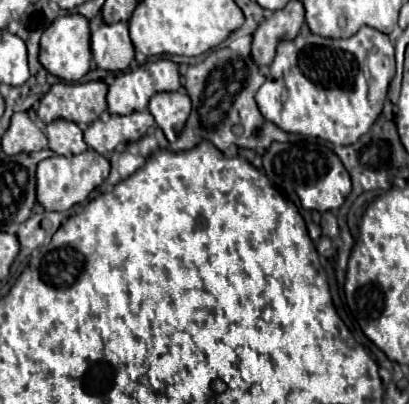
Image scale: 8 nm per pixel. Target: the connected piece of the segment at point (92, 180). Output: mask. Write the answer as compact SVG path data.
M87 148L85 152L65 158L65 156L51 156L47 160L41 160L37 166L37 200L45 210L69 210L71 206L83 202L97 186L103 184L103 180L109 176L111 164L105 156L99 152L93 152Z

